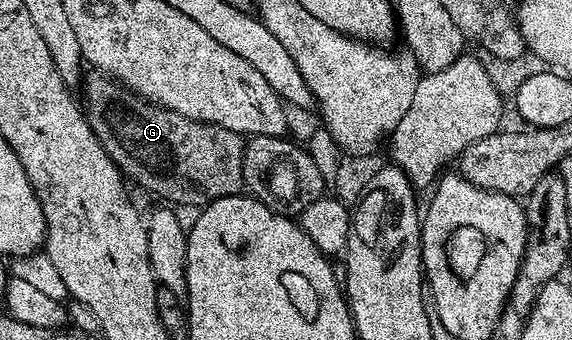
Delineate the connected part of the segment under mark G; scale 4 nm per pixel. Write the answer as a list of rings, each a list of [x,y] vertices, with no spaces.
[[[92,73],[82,83],[82,110],[88,117],[90,129],[98,137],[102,149],[129,180],[132,179],[140,187],[161,195],[161,200],[169,204],[185,203],[188,207],[203,208],[204,204],[215,199],[239,195],[245,190],[244,164],[245,136],[234,133],[230,129],[222,129],[218,125],[210,125],[202,121],[194,121],[190,117],[182,117],[182,113],[174,113],[165,107],[158,107],[147,99],[119,86],[107,75]]]

